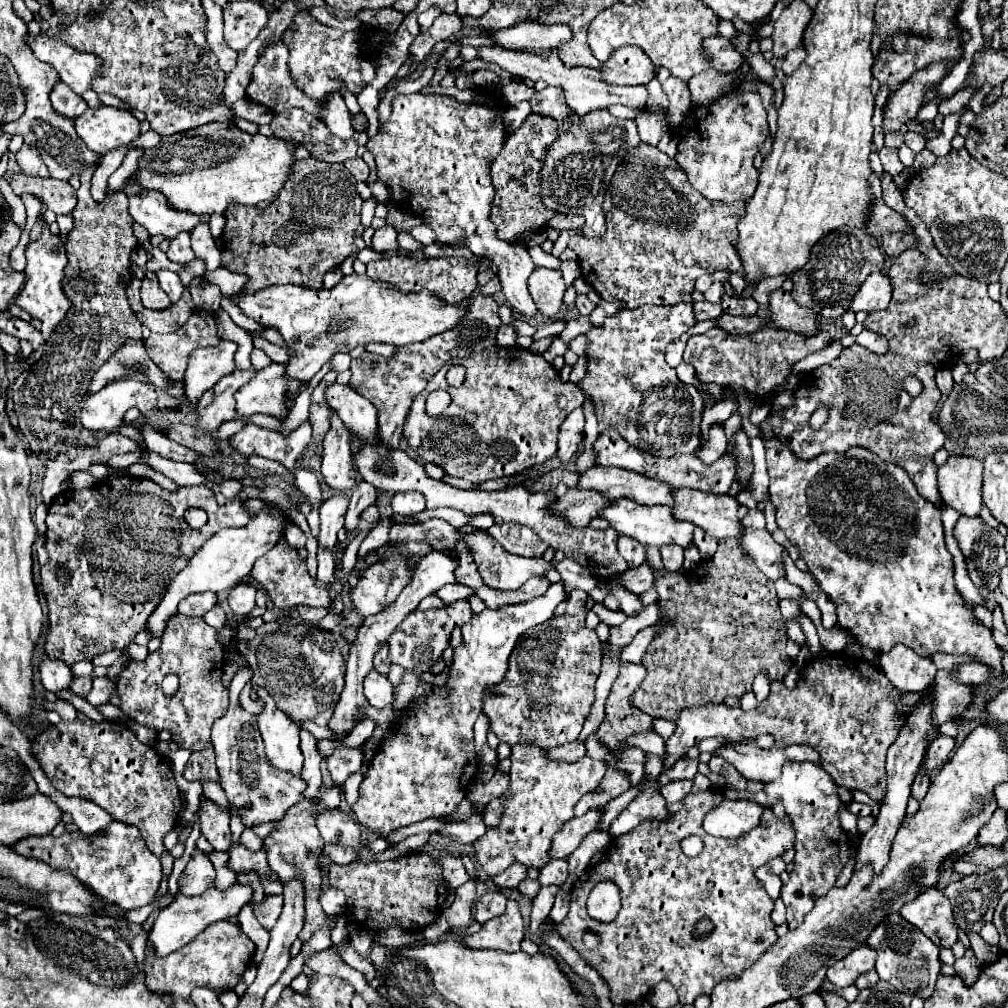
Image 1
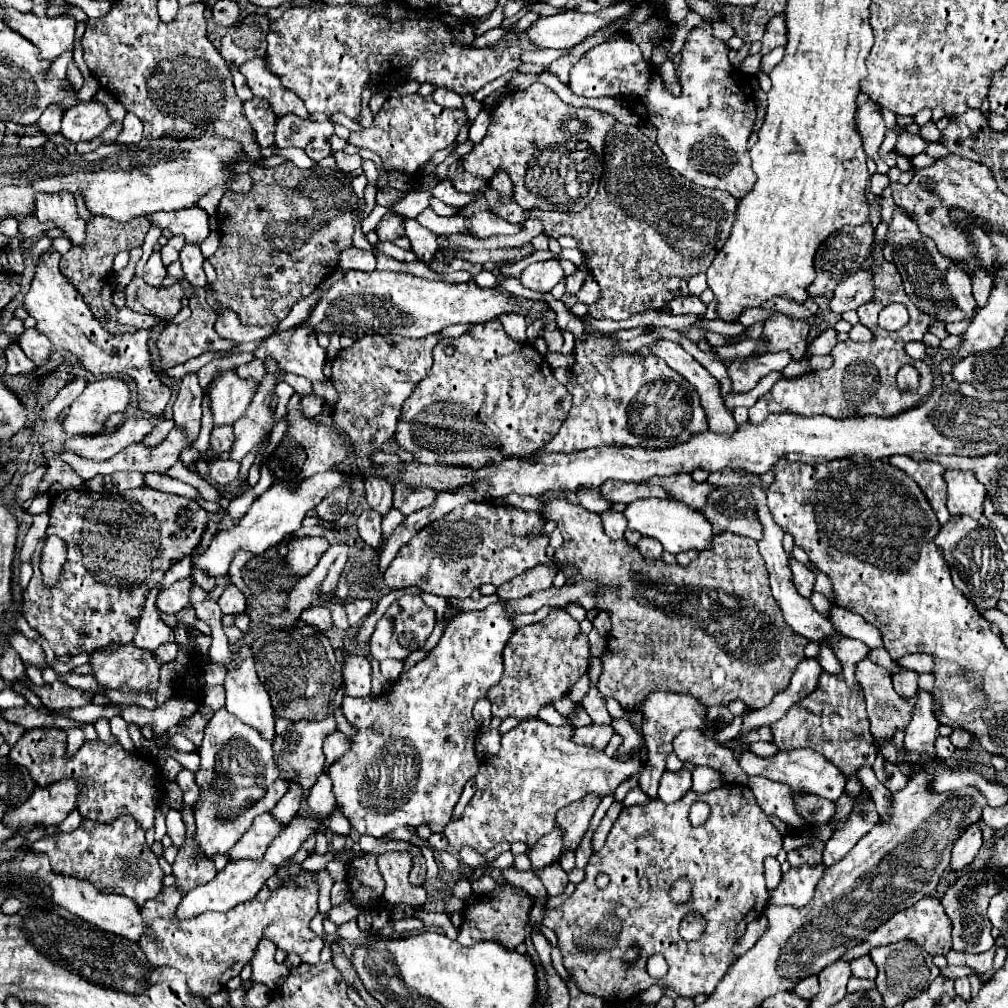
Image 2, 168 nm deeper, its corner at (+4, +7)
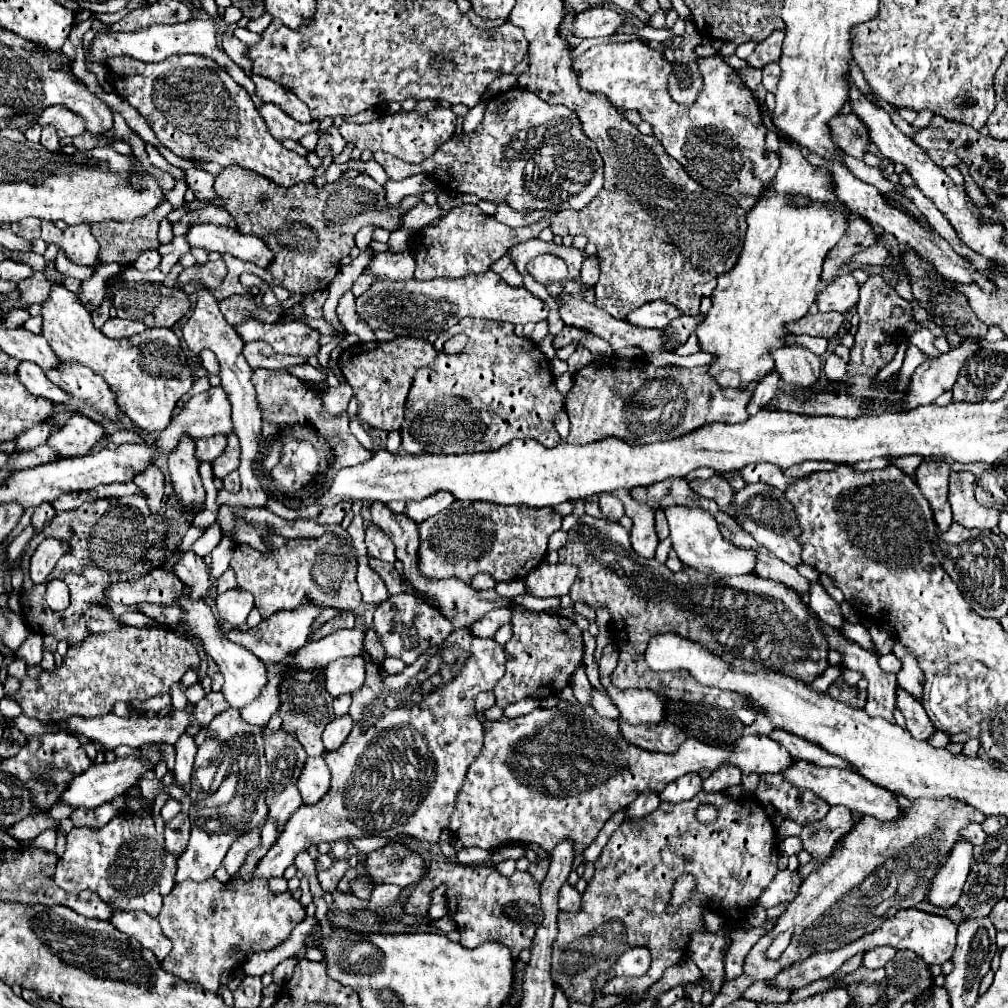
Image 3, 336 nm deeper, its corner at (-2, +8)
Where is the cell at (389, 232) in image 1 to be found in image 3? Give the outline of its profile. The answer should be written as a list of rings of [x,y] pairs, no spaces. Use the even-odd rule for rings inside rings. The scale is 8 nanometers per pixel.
[[[417,203],[415,207],[411,207],[411,209],[401,217],[401,225],[403,225],[405,229],[419,231],[419,229],[423,229],[425,225],[433,223],[439,215],[441,215],[439,205],[429,207],[429,205],[425,205],[425,203]]]

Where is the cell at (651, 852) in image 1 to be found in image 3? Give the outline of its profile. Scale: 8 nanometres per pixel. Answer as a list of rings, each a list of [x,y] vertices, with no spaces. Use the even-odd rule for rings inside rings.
[[[699,791],[693,799],[681,803],[663,801],[653,813],[641,819],[625,819],[617,831],[611,835],[609,843],[603,847],[599,859],[595,861],[595,875],[587,883],[585,893],[581,895],[581,909],[575,913],[559,911],[559,935],[553,943],[553,981],[559,983],[569,1001],[579,1001],[591,1005],[595,999],[595,977],[599,973],[609,971],[615,961],[629,947],[645,945],[651,951],[653,965],[643,977],[615,977],[605,983],[601,989],[603,995],[619,995],[619,993],[635,993],[643,995],[653,983],[657,983],[667,967],[679,965],[687,957],[687,945],[695,931],[703,929],[703,913],[705,909],[719,909],[721,917],[729,923],[741,923],[745,919],[745,909],[751,907],[763,889],[773,881],[779,859],[779,843],[777,831],[771,823],[771,817],[765,809],[753,801],[751,797],[731,799],[725,793],[707,793]],[[701,803],[713,803],[719,809],[719,817],[715,823],[699,823],[695,819],[695,809]],[[681,873],[691,873],[697,879],[697,895],[687,901],[677,913],[667,913],[667,903],[671,899],[671,889],[675,879]]]

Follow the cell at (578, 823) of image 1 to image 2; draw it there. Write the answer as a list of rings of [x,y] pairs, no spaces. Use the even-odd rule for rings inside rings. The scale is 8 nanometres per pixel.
[[[553,828],[551,834],[543,836],[533,848],[527,850],[527,856],[531,860],[531,870],[541,870],[555,862],[555,858],[561,854],[561,848],[563,848],[561,836],[563,836],[561,830]]]

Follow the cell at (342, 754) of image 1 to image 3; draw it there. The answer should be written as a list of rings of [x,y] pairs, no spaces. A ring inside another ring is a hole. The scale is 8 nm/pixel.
[[[345,715],[345,717],[335,717],[335,719],[325,727],[325,731],[323,731],[323,745],[325,745],[325,749],[327,749],[327,751],[339,749],[339,747],[345,743],[345,739],[349,737],[351,727],[353,727],[353,721],[351,721],[349,715]]]

